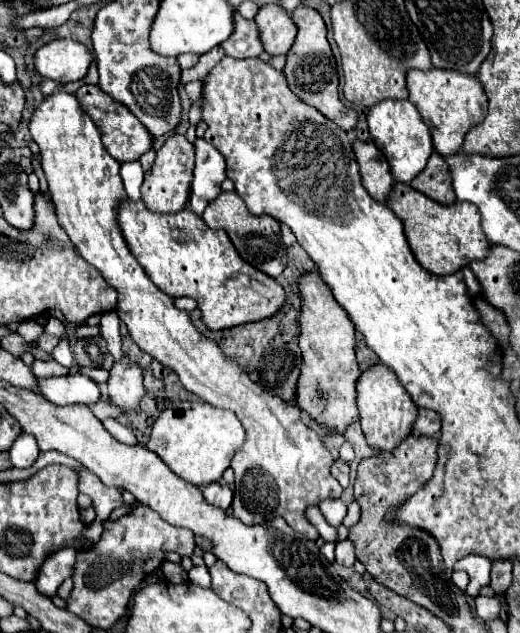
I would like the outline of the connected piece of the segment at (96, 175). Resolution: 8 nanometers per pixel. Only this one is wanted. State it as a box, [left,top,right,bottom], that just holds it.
[29,88,343,542]

